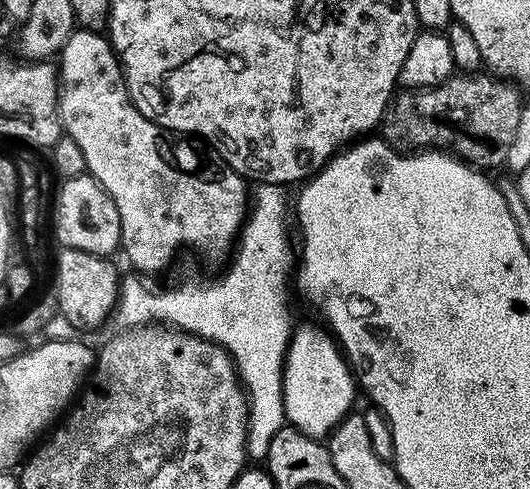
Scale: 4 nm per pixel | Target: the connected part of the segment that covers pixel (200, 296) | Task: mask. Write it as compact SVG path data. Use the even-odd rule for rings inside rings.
M258 184L252 192L252 203L248 208L246 223L242 225L242 231L236 241L236 247L232 252L232 259L229 261L230 269L223 276L218 276L215 280L182 280L175 288L149 288L145 284L145 279L139 278L137 275L130 274L130 277L123 279L120 284L118 294L118 307L116 309L116 320L122 323L123 329L140 328L143 324L164 324L179 328L182 332L190 332L194 336L199 336L205 340L212 340L215 344L219 344L227 354L234 360L234 369L238 372L238 378L242 381L243 389L247 401L250 405L250 417L246 423L246 455L251 461L265 461L268 454L268 446L272 446L272 438L276 438L276 434L287 423L286 411L284 410L284 402L282 401L282 369L286 363L286 348L290 345L290 337L292 335L292 323L290 324L290 308L286 305L286 283L291 283L292 272L290 276L290 267L296 264L296 248L290 245L290 232L286 229L286 212L288 216L288 204L286 208L286 192L287 189L280 184Z

